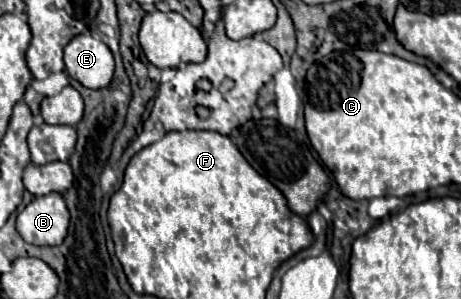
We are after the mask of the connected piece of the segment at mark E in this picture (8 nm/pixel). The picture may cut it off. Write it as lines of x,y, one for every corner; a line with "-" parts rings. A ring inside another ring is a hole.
91,34
75,36
65,48
65,72
85,88
99,90
111,84
115,70
111,50

